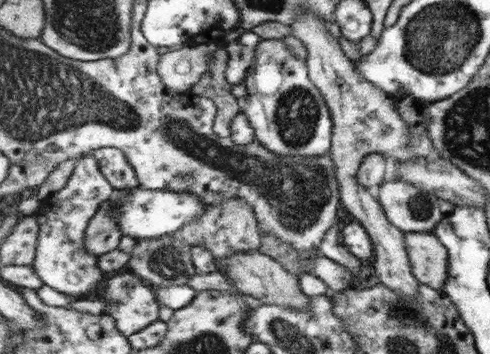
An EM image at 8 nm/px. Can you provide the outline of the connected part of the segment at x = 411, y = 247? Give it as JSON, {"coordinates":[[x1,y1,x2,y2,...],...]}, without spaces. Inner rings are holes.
{"coordinates":[[407,232,407,250,413,274,420,284,443,292,449,281,449,251,434,234]]}

